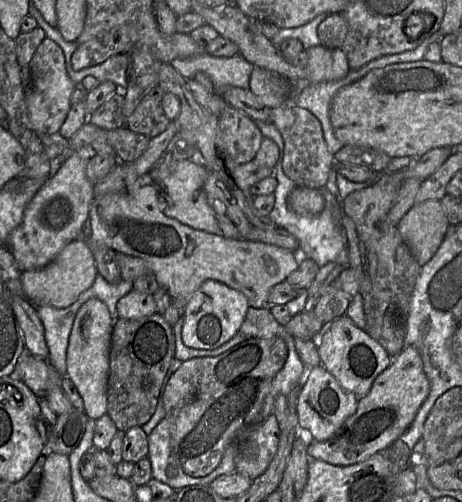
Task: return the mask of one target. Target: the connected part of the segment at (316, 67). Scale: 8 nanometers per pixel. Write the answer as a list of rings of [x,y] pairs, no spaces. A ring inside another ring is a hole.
[[[321,44],[307,50],[307,83],[338,81],[351,71],[342,48],[328,48]]]

